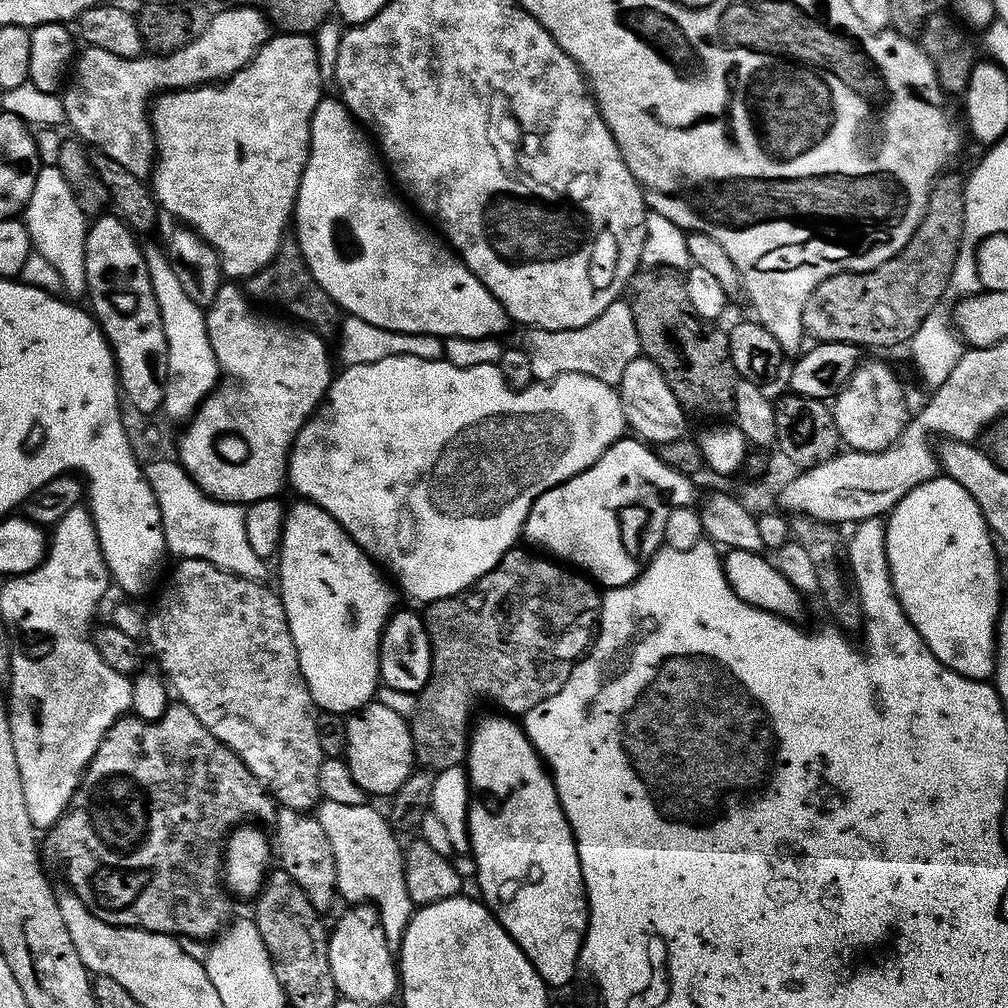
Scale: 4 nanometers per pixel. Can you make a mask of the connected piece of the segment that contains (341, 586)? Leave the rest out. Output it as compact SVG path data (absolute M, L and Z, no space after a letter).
M300 498L295 502L297 504L293 508L285 511L284 528L280 531L280 601L284 604L290 634L298 650L300 669L310 686L317 709L351 714L377 695L381 683L380 635L394 611L392 603L397 593L376 561L352 541L350 534L346 534L344 527L329 512L311 500Z

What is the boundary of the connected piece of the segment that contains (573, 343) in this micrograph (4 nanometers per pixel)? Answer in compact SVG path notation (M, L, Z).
M627 299L616 300L594 322L586 322L586 326L578 326L574 330L546 330L545 328L528 328L528 337L522 341L524 353L530 358L530 370L533 381L547 382L558 378L562 374L586 374L598 378L602 382L613 386L619 385L622 378L622 370L634 362L636 356L641 355L638 342L638 330L634 326L634 314L630 310Z

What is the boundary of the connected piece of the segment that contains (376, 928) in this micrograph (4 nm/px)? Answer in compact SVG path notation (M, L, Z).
M360 902L349 908L352 909L337 918L336 925L331 925L328 937L334 986L345 1000L362 1002L365 1006L384 1004L398 992L398 964L394 959L393 945L388 943L380 916L371 903Z

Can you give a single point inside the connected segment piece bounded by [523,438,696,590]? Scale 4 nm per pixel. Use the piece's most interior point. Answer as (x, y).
(607, 522)

